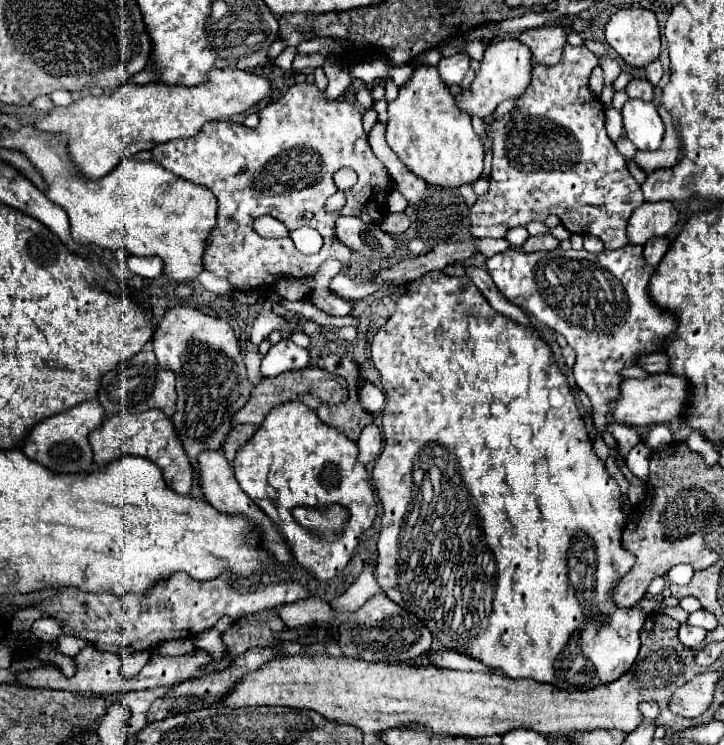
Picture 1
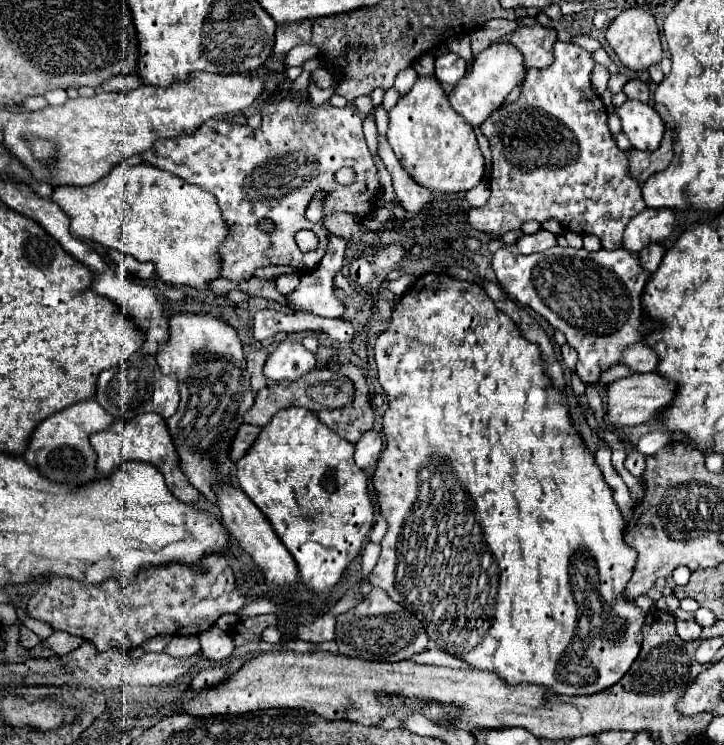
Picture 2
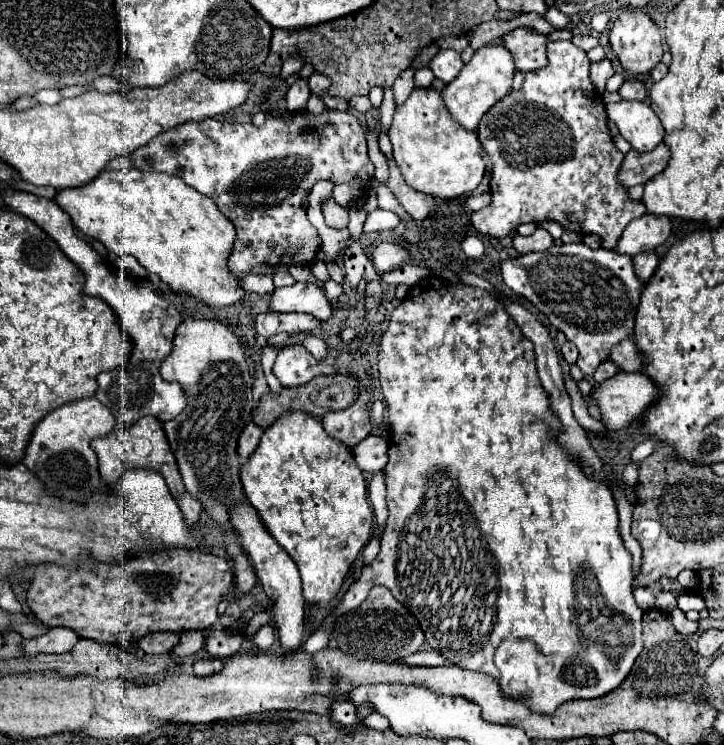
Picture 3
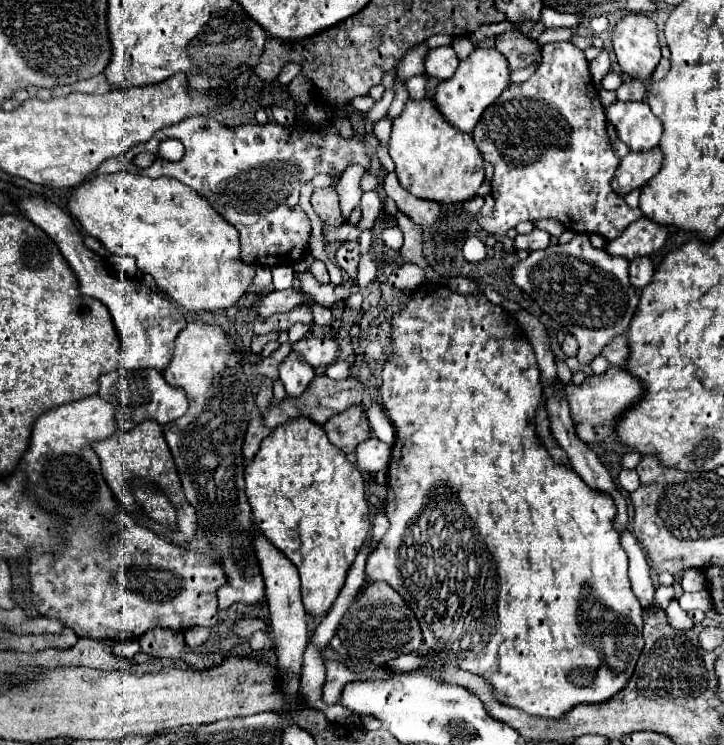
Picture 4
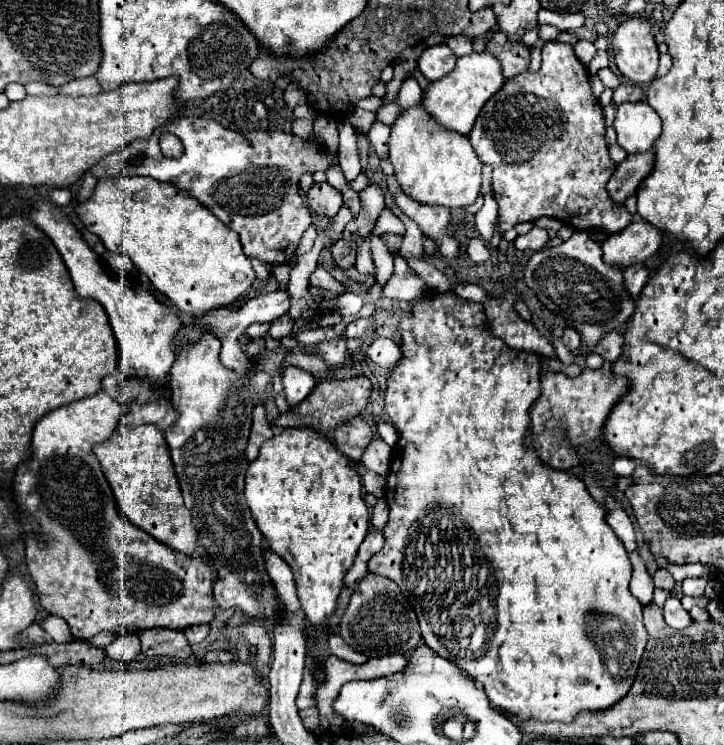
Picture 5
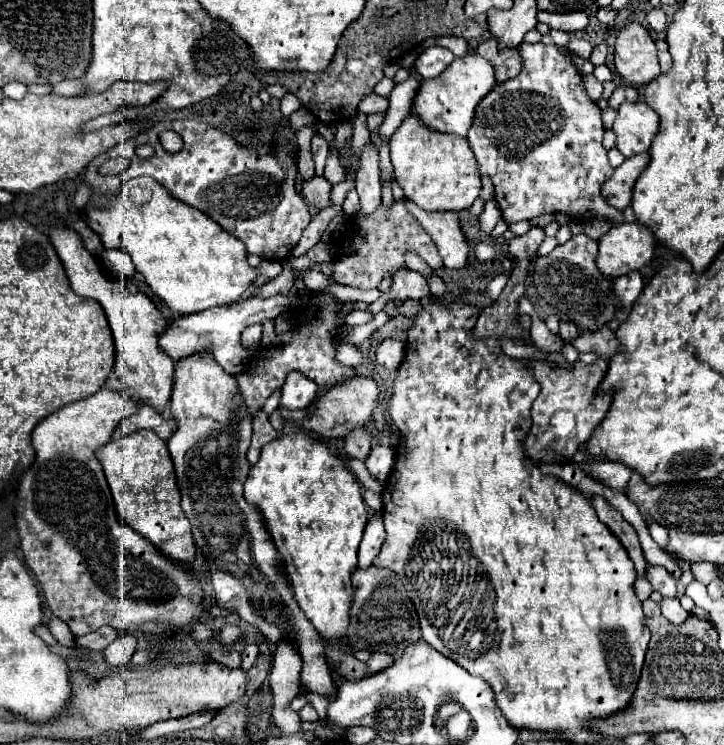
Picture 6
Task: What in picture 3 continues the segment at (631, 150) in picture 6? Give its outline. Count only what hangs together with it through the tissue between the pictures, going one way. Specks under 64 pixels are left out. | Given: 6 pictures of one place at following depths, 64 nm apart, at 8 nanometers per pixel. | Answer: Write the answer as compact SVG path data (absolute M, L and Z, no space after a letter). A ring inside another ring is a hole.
M646 102L606 104L608 118L616 124L618 132L632 144L638 152L648 152L656 148L664 138L664 126Z

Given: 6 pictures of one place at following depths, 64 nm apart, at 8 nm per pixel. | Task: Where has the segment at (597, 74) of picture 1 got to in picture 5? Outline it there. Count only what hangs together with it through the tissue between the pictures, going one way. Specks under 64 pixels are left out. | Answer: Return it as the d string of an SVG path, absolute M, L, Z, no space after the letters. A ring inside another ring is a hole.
M598 50L596 52L596 56L592 58L592 62L588 64L588 70L590 70L590 74L598 74L598 70L600 68L606 68L608 66L608 54L606 54L606 50Z

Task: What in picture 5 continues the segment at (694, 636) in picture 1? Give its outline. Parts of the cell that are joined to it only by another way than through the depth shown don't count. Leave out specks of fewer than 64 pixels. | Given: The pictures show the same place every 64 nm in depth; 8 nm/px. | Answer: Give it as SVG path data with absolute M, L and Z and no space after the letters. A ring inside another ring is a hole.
M670 596L666 600L666 604L664 604L664 620L666 620L668 626L672 626L676 630L682 630L682 628L692 624L690 614L682 608L682 604L680 604L680 600L676 596Z

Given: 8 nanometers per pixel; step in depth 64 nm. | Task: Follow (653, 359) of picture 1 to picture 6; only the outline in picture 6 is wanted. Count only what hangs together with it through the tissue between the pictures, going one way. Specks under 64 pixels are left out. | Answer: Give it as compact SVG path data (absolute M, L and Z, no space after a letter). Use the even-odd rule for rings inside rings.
M602 328L596 332L584 332L580 334L574 344L572 344L578 352L596 352L598 356L604 358L612 358L618 350L618 340L616 340L616 332L612 328Z

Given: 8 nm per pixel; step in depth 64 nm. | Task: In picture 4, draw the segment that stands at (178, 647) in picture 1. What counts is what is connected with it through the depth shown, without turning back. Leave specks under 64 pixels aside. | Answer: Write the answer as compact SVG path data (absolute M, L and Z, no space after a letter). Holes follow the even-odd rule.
M188 628L184 630L184 642L188 650L196 650L200 648L210 636L210 628Z

